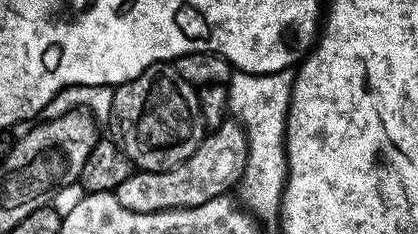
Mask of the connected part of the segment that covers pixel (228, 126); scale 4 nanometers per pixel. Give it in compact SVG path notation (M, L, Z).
M229 119L223 121L217 129L211 130L198 147L198 151L194 151L194 155L190 155L190 159L186 159L178 167L157 173L133 171L130 179L126 179L126 183L122 183L114 192L118 203L122 203L122 207L130 207L130 211L138 211L139 213L157 213L167 209L193 209L210 199L225 196L231 185L232 188L239 186L247 163L248 137L244 134L244 126L235 119Z

